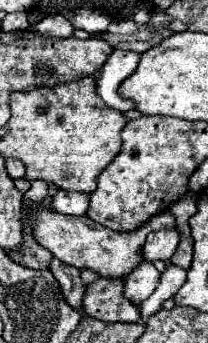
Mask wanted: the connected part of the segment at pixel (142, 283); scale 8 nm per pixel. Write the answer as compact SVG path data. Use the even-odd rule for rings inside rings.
M141 261L139 267L135 267L125 279L123 295L133 305L141 305L157 289L157 285L159 285L159 271L151 263Z

